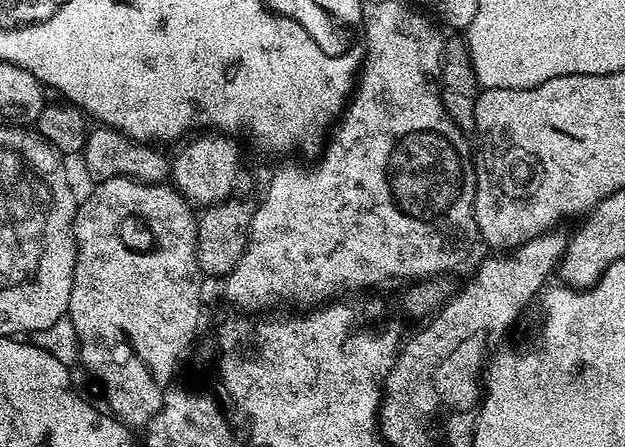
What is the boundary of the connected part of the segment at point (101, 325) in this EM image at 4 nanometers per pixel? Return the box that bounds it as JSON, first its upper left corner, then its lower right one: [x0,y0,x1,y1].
[68,176,198,426]

